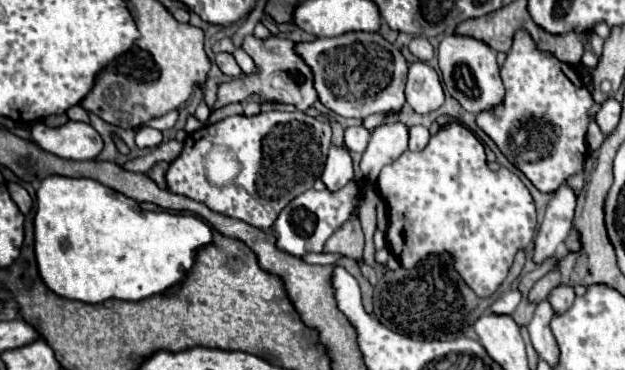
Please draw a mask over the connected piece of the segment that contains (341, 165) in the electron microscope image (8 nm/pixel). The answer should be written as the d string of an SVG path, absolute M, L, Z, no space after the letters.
M330 145L330 153L326 159L326 167L322 173L322 181L330 191L342 189L350 179L354 179L354 169L352 169L352 157L350 151L342 145Z

